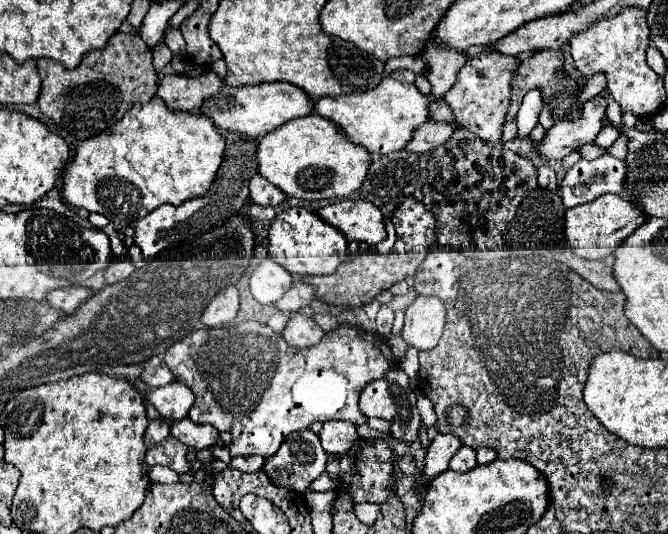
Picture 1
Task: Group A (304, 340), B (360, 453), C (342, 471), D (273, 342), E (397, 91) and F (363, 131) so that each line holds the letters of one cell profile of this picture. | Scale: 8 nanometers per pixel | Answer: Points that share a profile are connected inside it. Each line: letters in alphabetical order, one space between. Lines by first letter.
A
B C
D
E F

